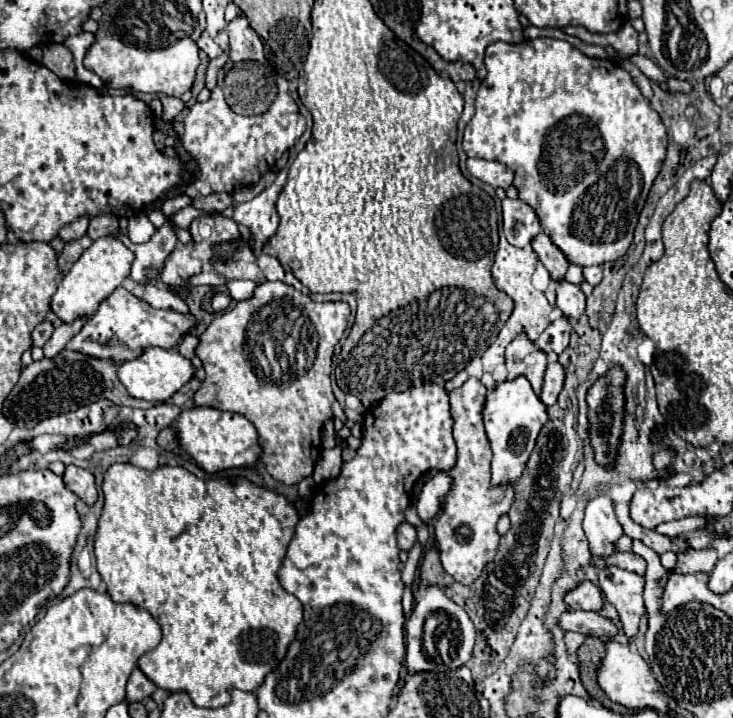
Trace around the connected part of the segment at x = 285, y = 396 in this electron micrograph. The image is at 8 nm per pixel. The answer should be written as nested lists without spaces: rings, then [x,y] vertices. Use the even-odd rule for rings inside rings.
[[[265,281],[255,287],[253,297],[237,301],[233,307],[223,311],[223,315],[215,317],[199,337],[199,345],[195,347],[195,353],[203,361],[205,369],[203,385],[195,393],[195,405],[209,405],[247,417],[255,425],[259,435],[259,459],[263,461],[267,473],[285,485],[293,485],[309,477],[315,463],[319,461],[321,429],[329,419],[333,419],[331,403],[335,401],[335,395],[331,389],[331,359],[335,345],[347,329],[349,315],[351,309],[343,301],[315,303],[307,295],[281,281]],[[289,295],[297,299],[295,305],[301,307],[303,315],[307,315],[315,327],[317,355],[313,357],[313,363],[305,369],[305,373],[297,373],[293,379],[287,381],[277,381],[273,377],[263,377],[257,373],[259,369],[247,349],[247,325],[251,321],[251,315],[257,313],[261,307],[273,301],[281,301]]]

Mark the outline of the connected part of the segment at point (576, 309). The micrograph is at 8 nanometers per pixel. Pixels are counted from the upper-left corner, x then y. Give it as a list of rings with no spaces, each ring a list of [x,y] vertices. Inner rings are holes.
[[[563,279],[557,287],[557,307],[567,317],[571,317],[571,321],[577,321],[579,313],[583,313],[583,305],[585,305],[585,295],[579,289],[579,285],[573,285]]]

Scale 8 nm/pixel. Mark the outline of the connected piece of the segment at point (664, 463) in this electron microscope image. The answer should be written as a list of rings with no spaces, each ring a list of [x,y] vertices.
[[[665,449],[665,451],[659,451],[659,453],[655,455],[655,459],[653,459],[653,463],[655,463],[655,467],[657,467],[659,471],[665,471],[665,469],[669,467],[669,463],[671,463],[671,459],[673,459],[673,451],[669,451],[669,449]]]

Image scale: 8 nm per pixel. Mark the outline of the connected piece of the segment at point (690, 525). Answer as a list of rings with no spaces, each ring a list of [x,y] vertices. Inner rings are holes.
[[[686,517],[677,521],[663,523],[655,528],[655,530],[669,537],[677,537],[685,535],[687,532],[704,528],[709,523],[709,519],[704,517]]]

